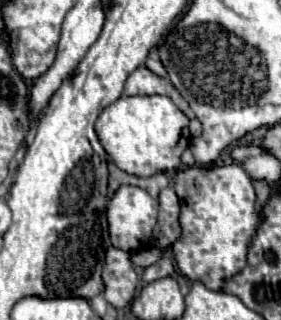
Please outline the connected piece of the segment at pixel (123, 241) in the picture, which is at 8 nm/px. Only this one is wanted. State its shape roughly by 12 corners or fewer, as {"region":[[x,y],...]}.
{"region":[[138,186],[108,202],[112,246],[136,252],[152,242],[158,202]]}

